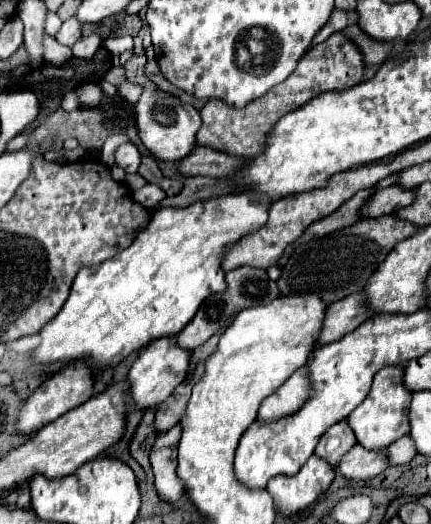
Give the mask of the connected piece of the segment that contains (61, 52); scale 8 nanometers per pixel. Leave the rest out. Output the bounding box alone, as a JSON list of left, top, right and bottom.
[43,35,71,65]

